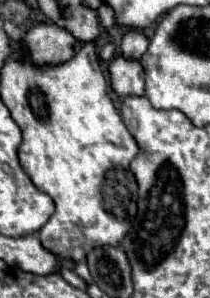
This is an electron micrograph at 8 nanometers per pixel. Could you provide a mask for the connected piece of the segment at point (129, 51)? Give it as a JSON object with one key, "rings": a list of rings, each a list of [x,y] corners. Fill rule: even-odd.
{"rings":[[[127,31],[125,37],[123,37],[123,43],[121,43],[121,55],[125,59],[139,59],[145,51],[147,51],[147,45],[149,45],[149,39],[141,33],[141,31]]]}

